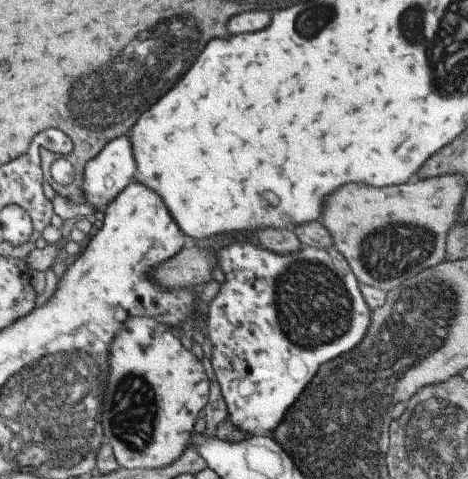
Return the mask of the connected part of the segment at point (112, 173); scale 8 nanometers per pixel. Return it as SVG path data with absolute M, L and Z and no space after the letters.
M128 134L110 141L98 156L85 165L82 190L86 203L90 203L92 207L107 207L129 186L130 181L133 181L135 171L136 162L132 153L132 141Z

